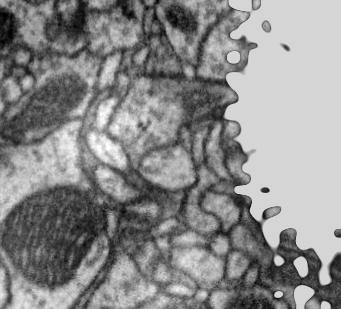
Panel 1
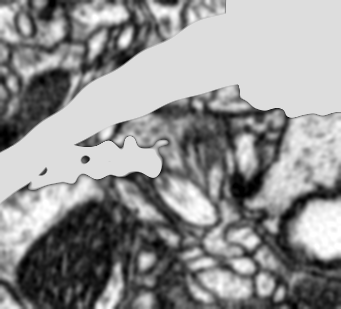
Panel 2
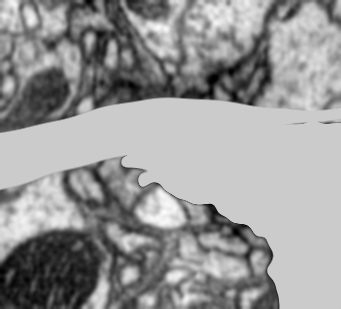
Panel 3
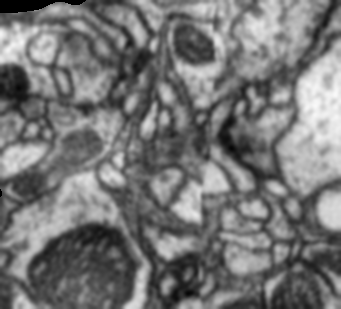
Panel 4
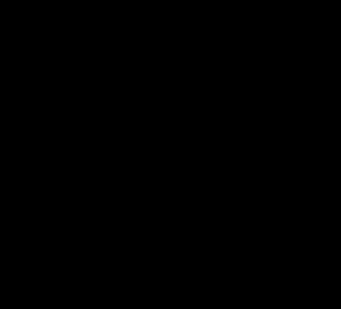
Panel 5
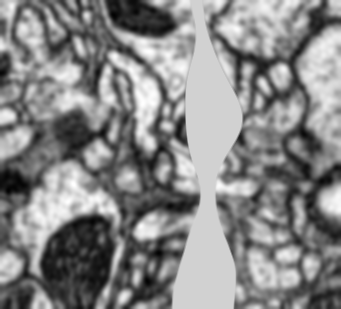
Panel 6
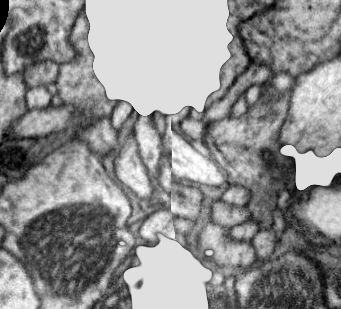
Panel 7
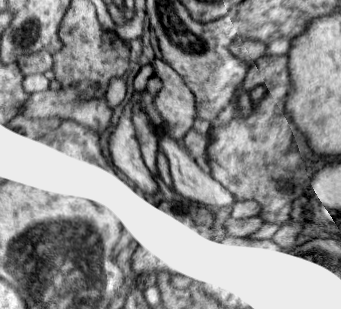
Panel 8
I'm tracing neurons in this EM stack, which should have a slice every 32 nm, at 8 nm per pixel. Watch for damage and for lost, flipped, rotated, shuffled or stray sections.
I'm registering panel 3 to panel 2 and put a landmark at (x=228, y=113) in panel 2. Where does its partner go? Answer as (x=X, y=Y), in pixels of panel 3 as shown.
(x=200, y=70)

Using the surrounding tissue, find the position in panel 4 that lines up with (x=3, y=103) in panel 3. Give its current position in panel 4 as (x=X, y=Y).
(x=43, y=149)

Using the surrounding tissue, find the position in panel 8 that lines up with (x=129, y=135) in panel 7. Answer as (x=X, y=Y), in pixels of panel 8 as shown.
(x=124, y=118)

